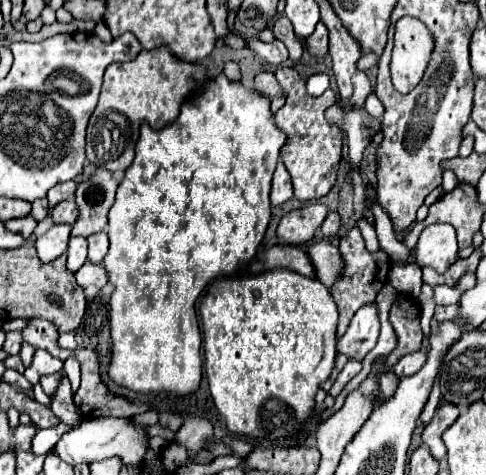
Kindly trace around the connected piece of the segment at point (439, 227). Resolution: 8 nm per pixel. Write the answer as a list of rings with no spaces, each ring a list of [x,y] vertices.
[[[432,224],[424,228],[416,248],[420,264],[432,266],[436,272],[444,274],[456,262],[456,230],[448,224]]]

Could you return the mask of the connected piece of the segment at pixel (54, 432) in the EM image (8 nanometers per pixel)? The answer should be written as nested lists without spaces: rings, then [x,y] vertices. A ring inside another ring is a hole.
[[[62,422],[58,426],[54,426],[54,428],[39,429],[36,438],[32,440],[32,448],[42,452],[42,454],[48,454],[48,450],[52,450],[54,444],[69,430],[70,427]]]

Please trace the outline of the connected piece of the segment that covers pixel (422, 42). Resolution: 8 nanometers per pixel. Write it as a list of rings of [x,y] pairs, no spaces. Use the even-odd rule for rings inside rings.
[[[400,18],[396,24],[394,50],[392,50],[392,82],[398,92],[410,92],[422,80],[430,54],[434,50],[432,32],[414,18]]]

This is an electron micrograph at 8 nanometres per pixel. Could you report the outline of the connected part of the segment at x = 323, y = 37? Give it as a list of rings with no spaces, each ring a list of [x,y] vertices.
[[[322,22],[316,26],[314,34],[306,40],[306,46],[318,58],[324,58],[328,54],[328,30],[326,30],[326,26]]]

